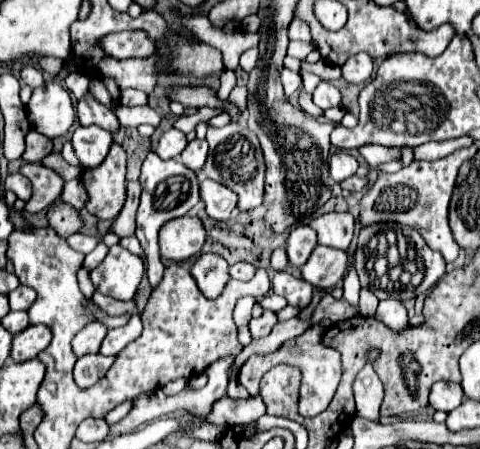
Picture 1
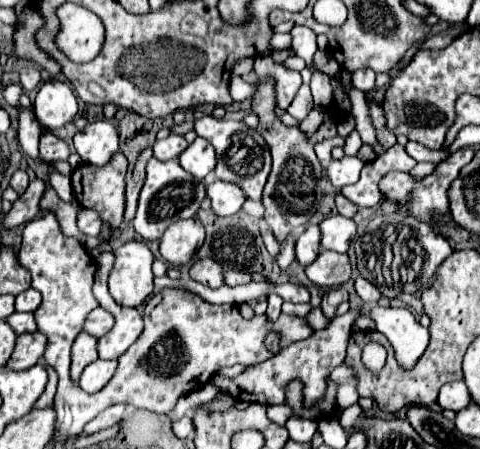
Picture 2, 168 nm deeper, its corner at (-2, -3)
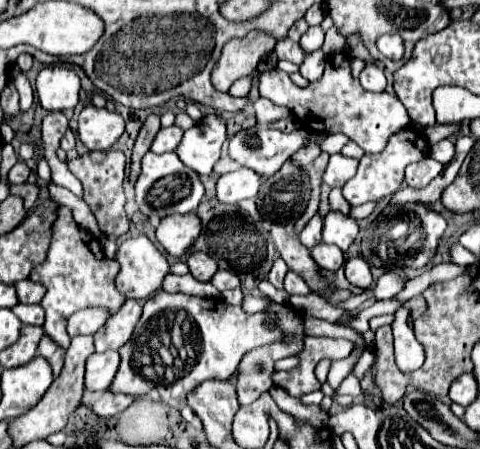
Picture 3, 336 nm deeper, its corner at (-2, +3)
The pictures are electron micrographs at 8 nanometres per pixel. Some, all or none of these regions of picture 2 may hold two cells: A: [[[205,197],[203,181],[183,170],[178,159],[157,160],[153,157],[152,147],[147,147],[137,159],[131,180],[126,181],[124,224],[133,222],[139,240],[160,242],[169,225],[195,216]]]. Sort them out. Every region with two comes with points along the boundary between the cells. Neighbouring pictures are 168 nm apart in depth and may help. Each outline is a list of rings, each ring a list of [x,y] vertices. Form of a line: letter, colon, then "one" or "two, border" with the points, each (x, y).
A: two, border (152, 156), (145, 167), (145, 176), (139, 192), (133, 220)

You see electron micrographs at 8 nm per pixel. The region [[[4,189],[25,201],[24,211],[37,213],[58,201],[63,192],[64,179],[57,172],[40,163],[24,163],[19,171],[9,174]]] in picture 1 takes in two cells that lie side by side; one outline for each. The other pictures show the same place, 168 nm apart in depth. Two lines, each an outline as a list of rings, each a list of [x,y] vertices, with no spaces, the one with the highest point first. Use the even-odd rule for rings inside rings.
[[[41,162],[24,163],[19,166],[19,171],[27,176],[32,186],[31,197],[25,202],[25,212],[37,213],[58,201],[66,182],[57,172],[43,167]]]
[[[20,171],[9,174],[4,181],[4,189],[6,191],[12,191],[15,196],[23,201],[27,202],[32,194],[31,181],[27,179],[27,176],[22,175]]]

